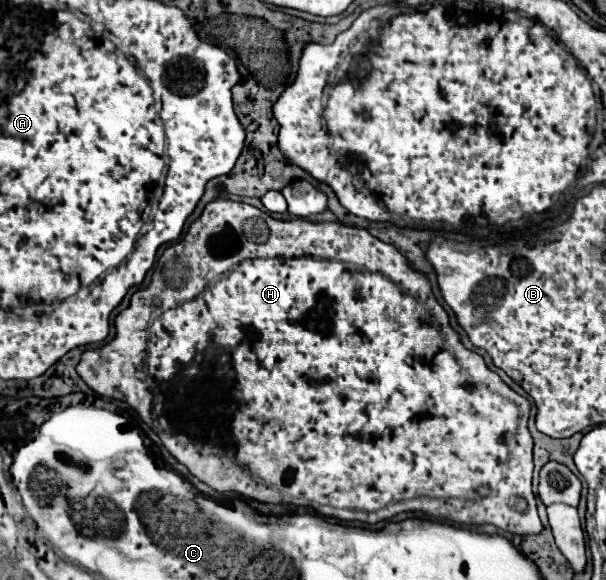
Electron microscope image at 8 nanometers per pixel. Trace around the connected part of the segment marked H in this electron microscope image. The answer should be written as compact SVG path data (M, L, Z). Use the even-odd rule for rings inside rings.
M212 200L206 204L202 218L192 222L186 236L182 240L170 244L164 250L164 254L160 256L160 260L154 268L150 286L146 290L142 290L142 288L136 290L132 294L130 306L116 316L116 338L100 348L86 350L82 354L82 360L76 366L76 370L78 370L80 378L96 394L126 402L130 408L134 408L136 414L160 436L166 450L180 464L184 464L194 478L198 478L200 482L204 482L206 486L210 486L216 492L234 492L234 494L240 494L248 500L276 504L276 506L284 504L284 506L294 506L294 508L314 508L318 504L318 506L364 510L364 512L378 512L384 506L388 506L390 502L412 500L412 498L422 496L422 498L434 500L434 510L432 510L432 512L436 512L434 518L444 518L454 524L466 524L466 526L494 524L494 526L502 528L504 532L512 532L512 534L520 536L540 534L542 522L538 518L536 496L532 492L532 468L534 468L534 464L532 464L532 436L526 426L528 416L530 416L530 402L526 398L522 398L520 394L516 394L506 382L502 382L502 378L486 366L484 358L478 352L464 348L460 334L454 328L450 334L446 334L446 328L452 328L448 322L448 314L436 302L428 276L414 270L402 252L398 252L392 244L386 244L386 242L374 238L368 230L344 226L338 222L314 224L308 219L299 217L286 221L275 220L270 218L266 212L262 212L250 204L242 204L242 202L234 202L234 200ZM354 248L362 248L362 266L360 268L358 268L358 264L348 266L348 262L356 260ZM216 338L232 338L232 342L228 344L230 350L226 344L222 346L222 350L216 350Z

